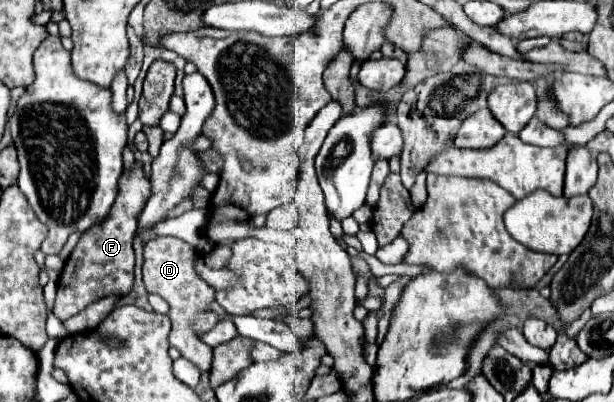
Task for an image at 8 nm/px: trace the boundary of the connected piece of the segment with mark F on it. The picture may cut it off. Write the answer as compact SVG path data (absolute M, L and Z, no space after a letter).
M135 160L133 166L127 172L123 172L123 176L119 178L119 194L111 208L109 218L103 222L103 226L95 230L91 228L79 238L73 254L63 266L63 272L57 282L57 298L53 308L53 314L61 322L79 314L85 306L89 306L91 302L103 296L109 294L125 296L131 290L133 266L135 266L133 238L137 234L139 210L143 210L143 202L147 202L147 194L151 194L151 184L143 174L143 164Z

